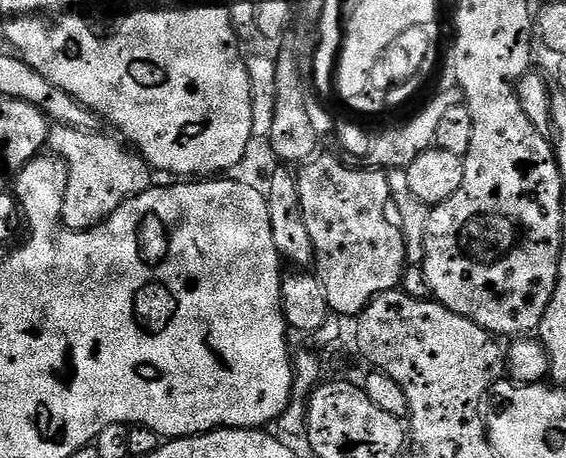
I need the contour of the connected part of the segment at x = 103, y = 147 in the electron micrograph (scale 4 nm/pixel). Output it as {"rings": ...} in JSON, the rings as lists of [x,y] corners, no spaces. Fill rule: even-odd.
{"rings":[[[51,126],[49,150],[54,150],[51,152],[66,164],[68,173],[61,226],[67,227],[69,231],[87,231],[98,226],[121,203],[133,195],[150,190],[152,186],[152,168],[144,162],[142,156],[117,138],[109,139],[102,134],[98,131],[81,131],[75,127]]]}

